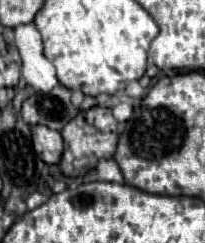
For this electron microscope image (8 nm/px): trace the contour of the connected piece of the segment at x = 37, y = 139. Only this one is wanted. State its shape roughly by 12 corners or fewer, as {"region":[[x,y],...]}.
{"region":[[32,126],[32,148],[46,164],[58,164],[62,136]]}

